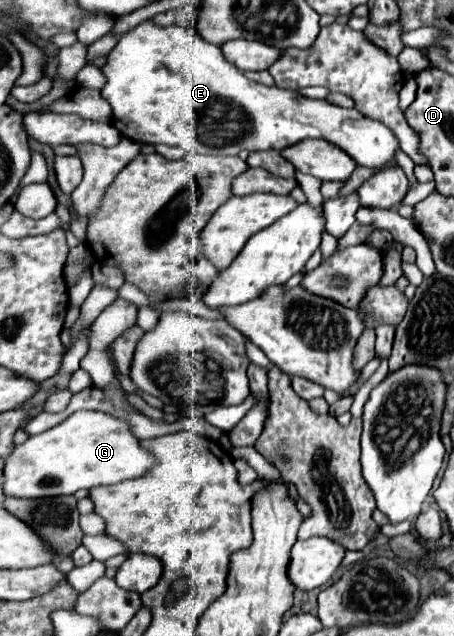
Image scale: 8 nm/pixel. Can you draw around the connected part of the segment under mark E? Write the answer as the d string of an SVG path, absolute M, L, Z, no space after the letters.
M152 20L138 24L134 30L122 34L108 56L102 72L108 84L102 88L104 100L112 106L112 124L116 130L140 144L168 144L182 146L188 152L202 154L238 154L240 150L284 150L304 138L322 138L346 150L360 166L384 168L390 166L400 150L396 134L382 122L366 118L358 110L346 110L326 100L302 98L294 90L268 88L248 80L236 66L226 62L216 44L206 42L194 28L186 26L158 26Z

